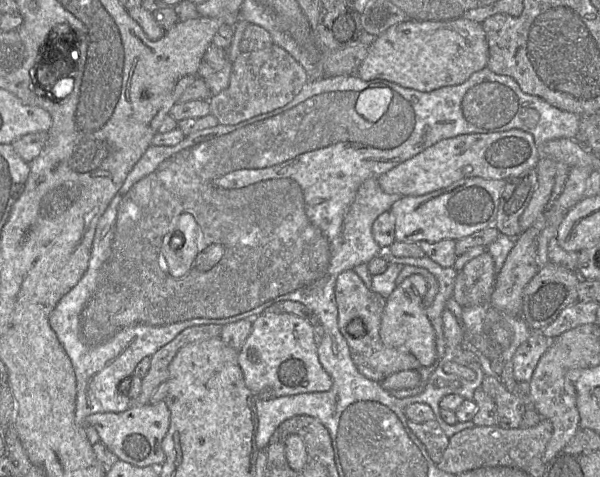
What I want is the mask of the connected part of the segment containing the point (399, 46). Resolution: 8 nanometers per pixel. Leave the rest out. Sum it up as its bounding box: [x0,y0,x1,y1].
[355,17,489,92]

